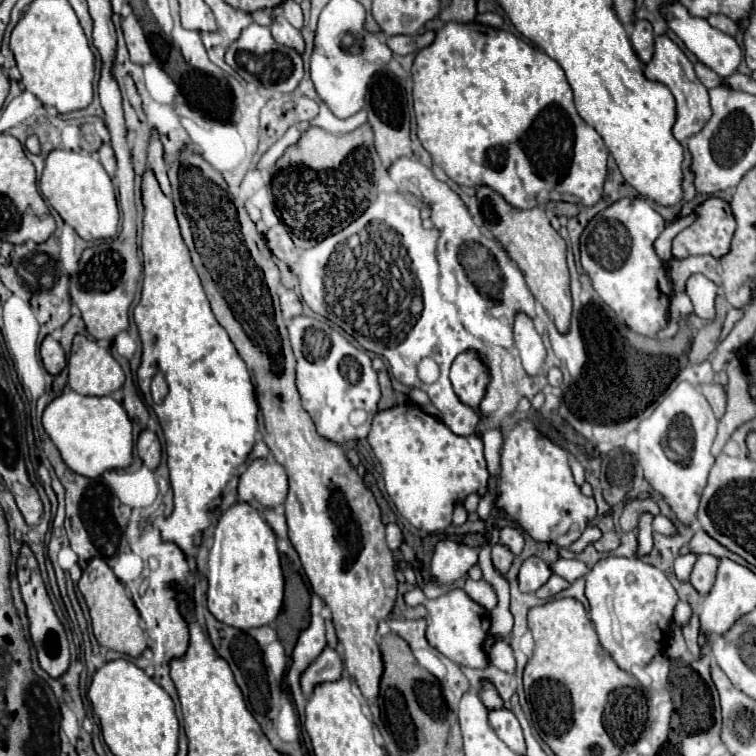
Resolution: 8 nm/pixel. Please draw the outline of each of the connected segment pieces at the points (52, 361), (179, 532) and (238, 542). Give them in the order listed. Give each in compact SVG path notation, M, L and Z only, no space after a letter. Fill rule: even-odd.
M52 335L44 337L44 341L40 345L40 357L50 375L58 375L66 367L64 349L60 347L60 343L56 339L52 339Z
M150 171L144 173L142 199L144 281L140 303L134 309L134 321L142 339L138 385L146 404L154 407L162 425L174 491L174 511L160 521L160 537L162 541L176 543L190 561L200 551L196 535L204 533L218 519L218 509L212 509L210 503L222 497L224 487L238 475L238 467L246 463L254 447L258 403L246 363L210 309L200 277L182 241L172 199L162 193ZM158 371L166 375L170 387L162 404L155 404L150 392L152 377Z
M236 503L226 509L214 527L208 551L208 609L218 621L236 629L272 623L284 599L284 573L276 535L260 515L248 503Z

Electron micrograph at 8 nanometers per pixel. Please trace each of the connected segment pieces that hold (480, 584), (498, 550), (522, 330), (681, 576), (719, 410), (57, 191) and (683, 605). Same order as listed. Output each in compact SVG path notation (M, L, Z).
M466 579L464 591L466 591L466 595L470 599L474 599L478 605L482 605L488 611L492 611L498 605L498 597L494 593L494 587L488 581L484 581L484 579L480 579L480 581Z
M502 543L492 545L492 563L500 573L506 573L510 569L512 559L514 559L514 555L506 545L502 545Z
M518 313L514 323L514 341L520 351L522 367L528 375L538 375L542 371L542 363L546 359L546 347L542 337L536 333L534 323L524 313Z
M696 555L676 557L676 561L674 561L674 571L676 571L678 581L688 581L690 571L692 571L692 567L694 567L694 561L696 561Z
M710 383L710 385L702 385L702 393L706 395L706 399L710 401L716 417L722 417L726 411L726 391L722 385L718 383Z
M64 149L50 151L40 179L40 191L44 199L60 213L64 223L74 227L82 239L96 241L116 235L120 219L116 191L102 163L92 155L80 155Z
M680 601L680 603L676 605L676 611L674 611L674 621L678 623L678 627L684 627L684 625L688 625L690 617L692 617L692 607L690 607L690 603Z

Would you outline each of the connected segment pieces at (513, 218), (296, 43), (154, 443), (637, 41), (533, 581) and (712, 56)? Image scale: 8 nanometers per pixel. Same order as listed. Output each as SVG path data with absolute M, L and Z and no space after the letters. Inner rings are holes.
M478 187L476 191L480 203L480 215L488 223L490 233L500 245L510 253L510 259L520 267L526 277L526 283L536 297L536 301L552 315L552 321L560 333L568 333L570 315L572 315L572 297L570 297L570 275L566 267L566 243L552 229L546 219L544 209L516 209L506 199L490 187Z
M276 5L272 9L272 23L270 23L270 31L272 31L272 37L276 39L276 43L280 45L286 45L286 47L292 47L292 49L298 49L298 53L304 51L304 39L300 35L298 29L294 29L284 13L282 13L282 5Z
M144 429L138 437L136 447L138 447L138 455L144 461L144 465L150 469L156 469L160 463L160 455L162 455L162 445L160 445L158 435L150 429Z
M640 19L634 23L634 31L630 35L632 47L638 53L638 57L648 63L654 53L654 35L652 35L652 23L646 19Z
M530 557L522 563L520 573L518 573L518 581L520 581L520 589L524 593L534 593L538 591L550 577L550 567L546 561L538 559L538 557Z
M670 3L664 7L662 11L668 19L668 27L684 41L684 45L698 57L698 61L702 61L706 67L714 69L720 77L730 77L732 73L736 73L740 61L742 61L742 49L740 45L736 43L734 37L714 29L706 19L700 19L700 17L690 17L690 13L686 13L686 7L684 5L678 5L676 3Z

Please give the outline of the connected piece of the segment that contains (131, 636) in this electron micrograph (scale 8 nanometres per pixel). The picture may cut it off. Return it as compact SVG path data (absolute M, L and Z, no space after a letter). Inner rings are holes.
M92 559L82 573L78 587L90 609L92 631L94 631L94 637L98 639L98 643L112 651L130 655L130 657L142 655L142 651L146 649L146 637L140 627L140 613L136 609L134 601L126 595L126 589L118 581L114 571L102 559Z

